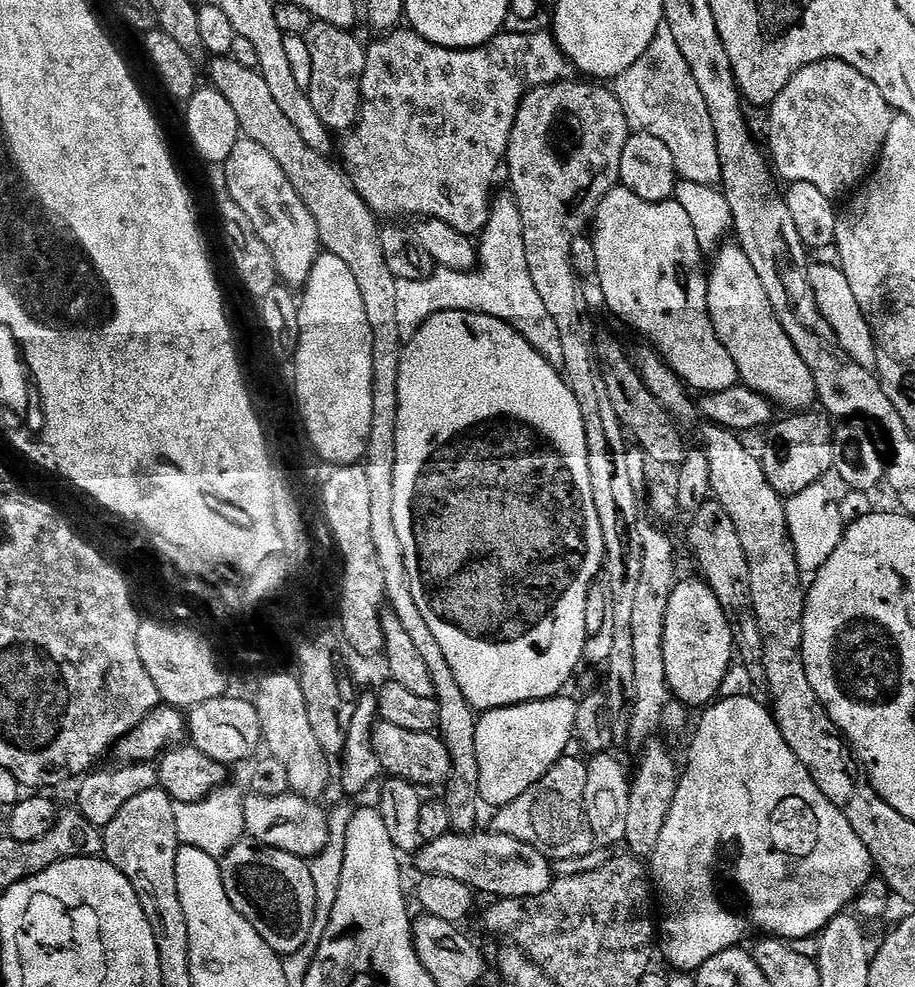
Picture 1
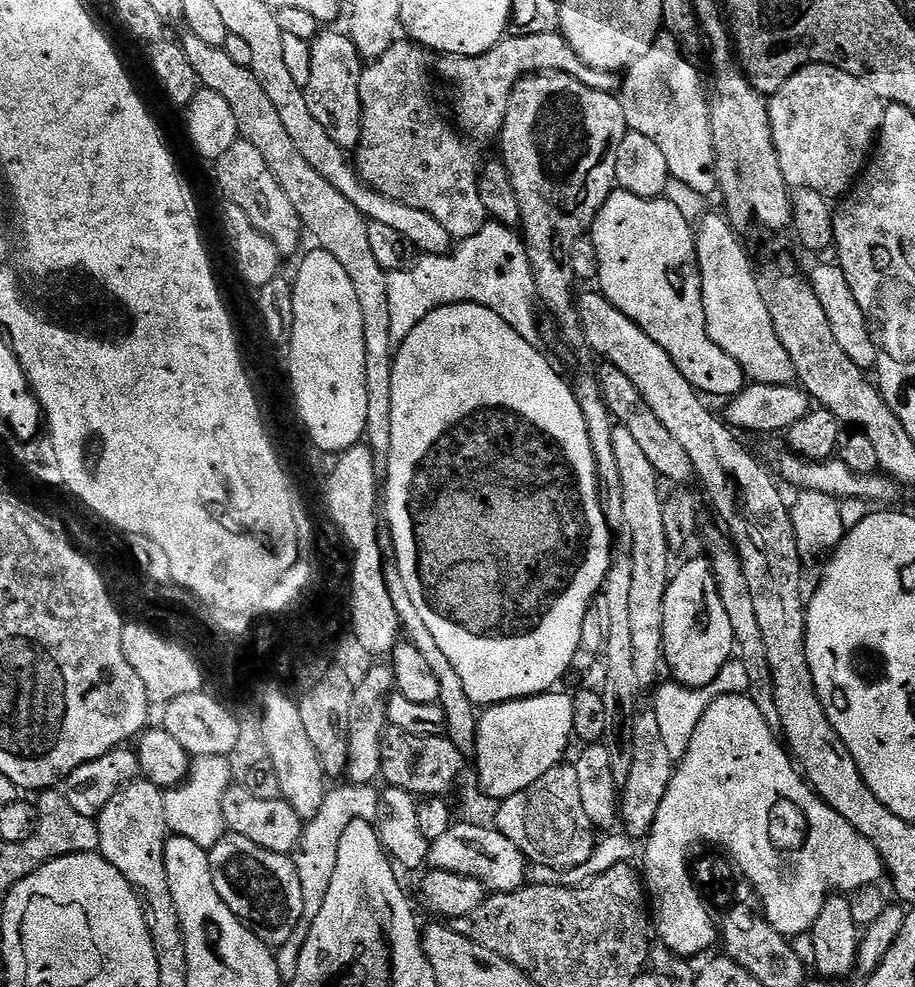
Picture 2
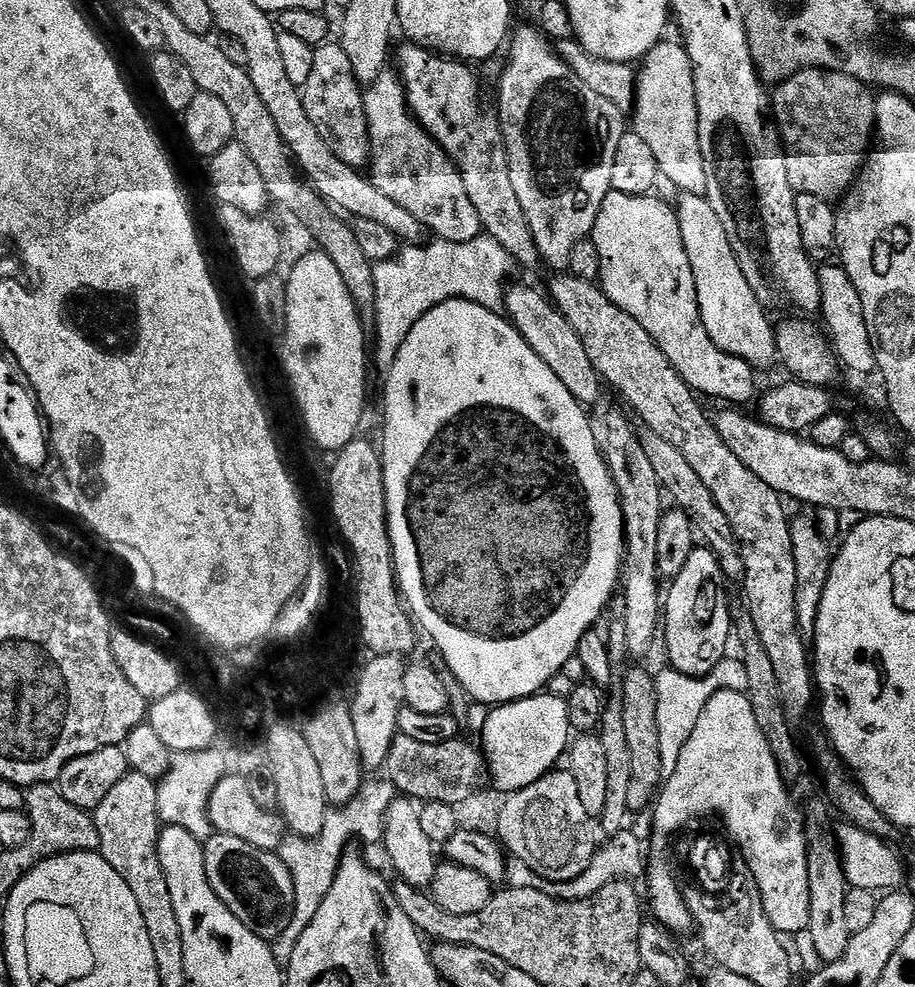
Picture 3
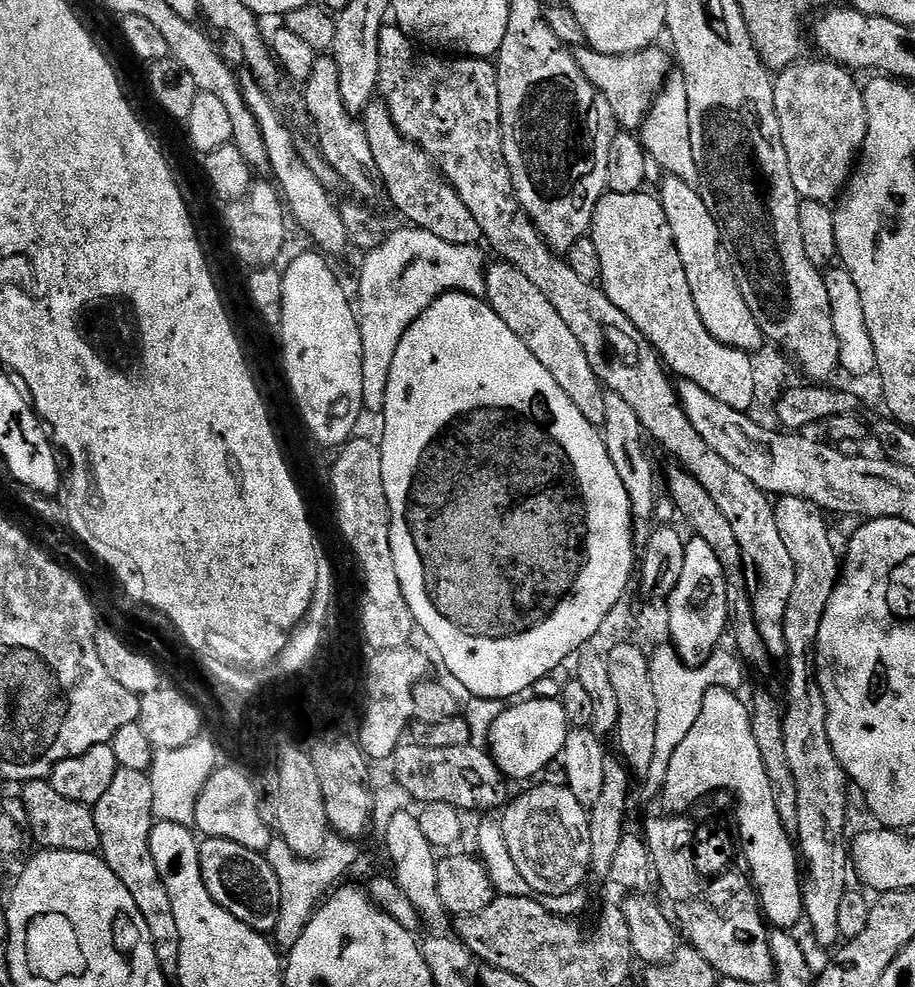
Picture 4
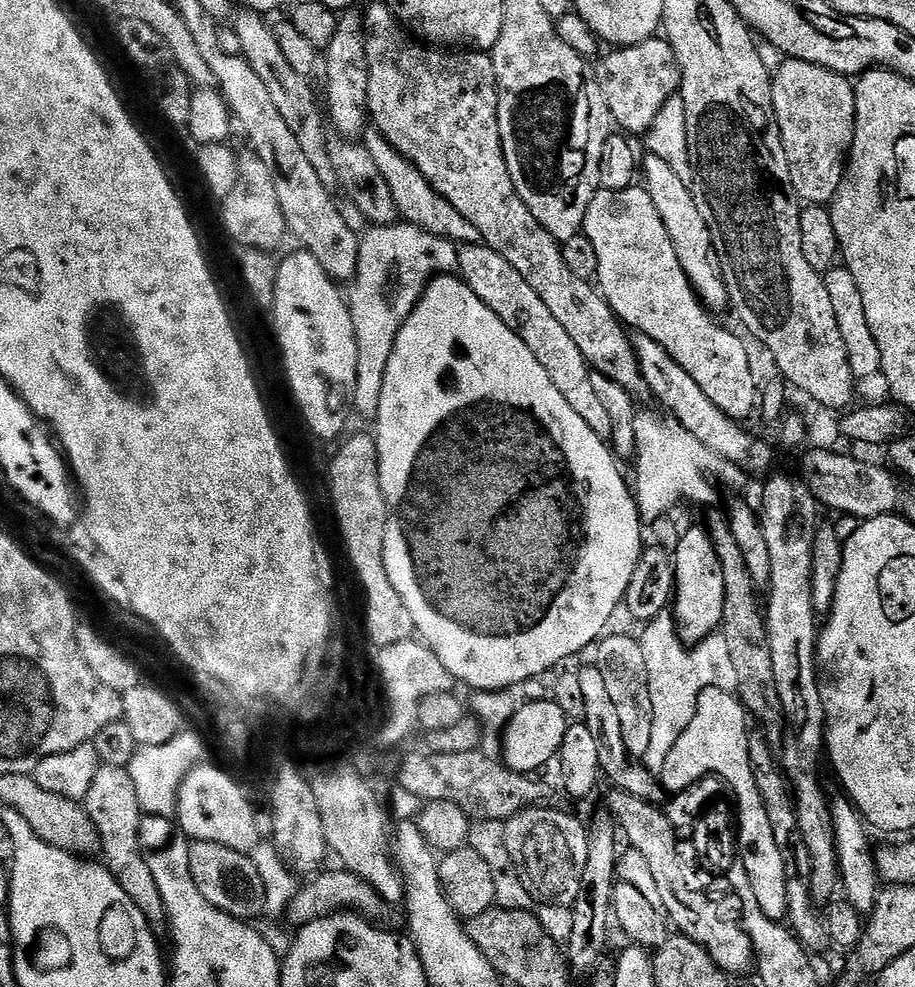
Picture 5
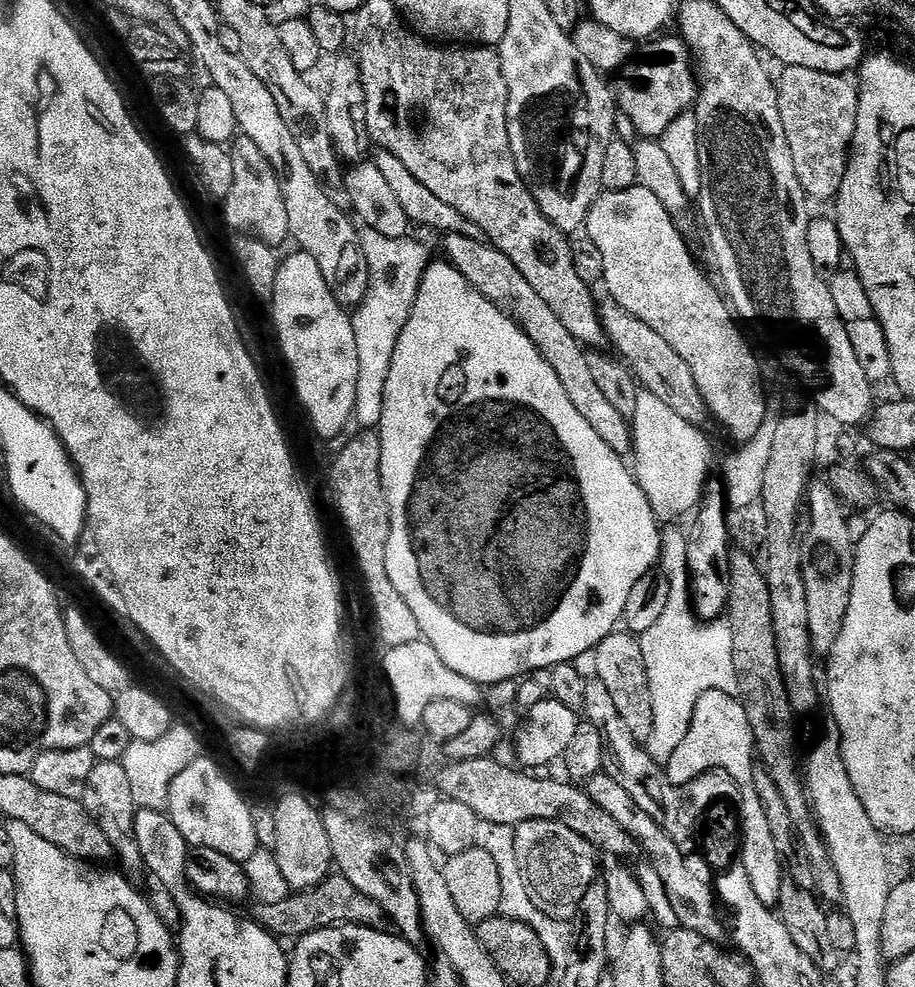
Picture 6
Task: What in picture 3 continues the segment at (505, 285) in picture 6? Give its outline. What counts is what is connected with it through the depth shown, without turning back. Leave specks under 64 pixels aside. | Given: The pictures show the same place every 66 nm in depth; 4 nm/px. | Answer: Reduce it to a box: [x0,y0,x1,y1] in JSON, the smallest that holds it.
[504,284,602,406]

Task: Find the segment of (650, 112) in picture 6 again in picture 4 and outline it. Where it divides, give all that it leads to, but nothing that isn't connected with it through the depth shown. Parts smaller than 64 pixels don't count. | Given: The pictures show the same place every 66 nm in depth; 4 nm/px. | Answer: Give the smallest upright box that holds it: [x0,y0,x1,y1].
[574,46,669,130]

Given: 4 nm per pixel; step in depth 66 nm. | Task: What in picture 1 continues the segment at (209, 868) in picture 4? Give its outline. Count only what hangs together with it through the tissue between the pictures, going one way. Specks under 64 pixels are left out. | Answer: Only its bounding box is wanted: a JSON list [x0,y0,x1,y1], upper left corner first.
[219,838,316,958]

